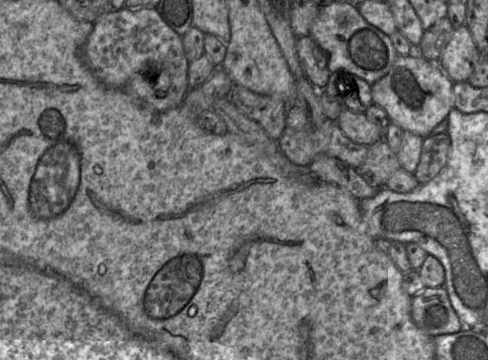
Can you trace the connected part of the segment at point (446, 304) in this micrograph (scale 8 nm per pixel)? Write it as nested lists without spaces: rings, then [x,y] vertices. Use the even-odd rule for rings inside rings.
[[[425,287],[412,297],[411,316],[418,328],[429,336],[459,332],[462,324],[446,289]]]

